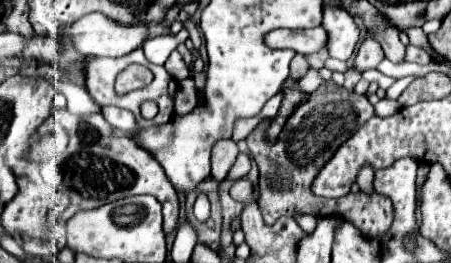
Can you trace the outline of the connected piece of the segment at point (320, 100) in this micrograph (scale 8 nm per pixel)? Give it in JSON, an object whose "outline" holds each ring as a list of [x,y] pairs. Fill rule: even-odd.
{"outline":[[[327,81],[321,89],[317,89],[311,99],[295,109],[295,113],[287,119],[279,139],[275,145],[265,143],[263,133],[267,121],[263,121],[247,139],[251,157],[259,167],[259,209],[263,213],[265,223],[273,225],[283,215],[309,213],[315,217],[339,215],[347,217],[355,227],[359,227],[365,235],[383,237],[391,227],[393,205],[387,197],[373,193],[373,199],[323,199],[311,193],[311,181],[317,171],[333,157],[337,147],[345,143],[361,125],[373,115],[373,105],[365,95],[357,95],[355,91],[347,91],[337,87],[333,81]]]}

